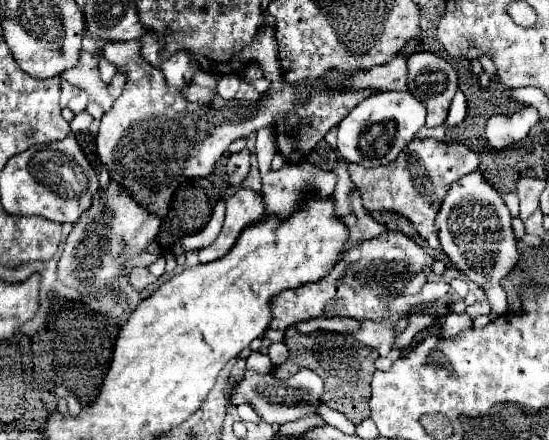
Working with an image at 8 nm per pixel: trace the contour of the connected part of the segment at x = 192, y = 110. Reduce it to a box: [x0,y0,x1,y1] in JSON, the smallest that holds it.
[97,41,309,221]

